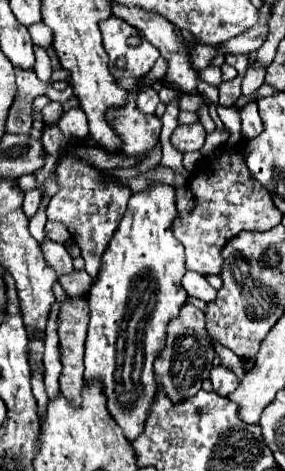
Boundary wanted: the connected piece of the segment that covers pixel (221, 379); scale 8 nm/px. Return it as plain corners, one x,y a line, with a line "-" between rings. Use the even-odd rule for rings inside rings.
215,366
211,370
211,382
219,396
227,396
227,392
233,392
239,386
239,380
233,374
233,370
225,368
225,366

